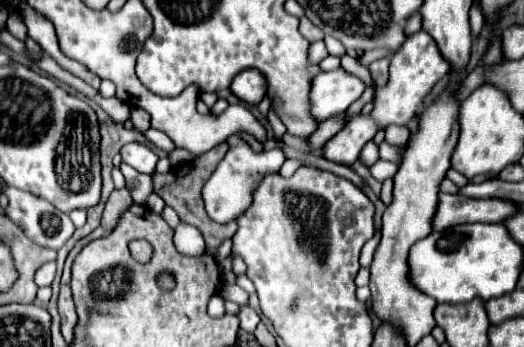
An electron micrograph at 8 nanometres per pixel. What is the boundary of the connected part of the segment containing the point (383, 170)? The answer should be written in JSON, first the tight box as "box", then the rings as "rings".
{"box":[370,161,398,181],"rings":[[[376,161],[372,167],[370,167],[370,171],[372,171],[372,177],[374,179],[378,179],[378,181],[384,181],[384,179],[390,179],[394,173],[396,173],[396,169],[398,169],[398,165],[394,165],[394,163],[388,163],[388,161]]]}

